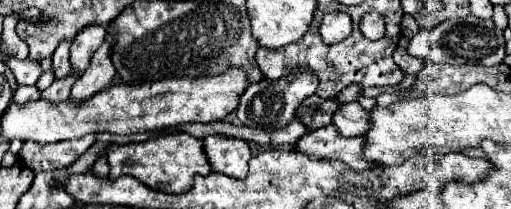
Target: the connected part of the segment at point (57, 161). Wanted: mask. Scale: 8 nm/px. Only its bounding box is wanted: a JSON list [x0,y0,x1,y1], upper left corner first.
[18,134,96,170]

